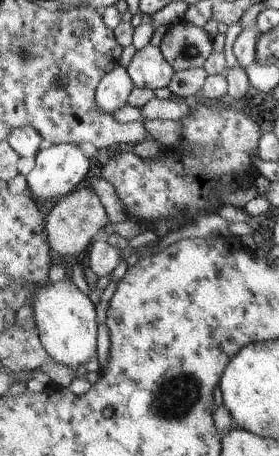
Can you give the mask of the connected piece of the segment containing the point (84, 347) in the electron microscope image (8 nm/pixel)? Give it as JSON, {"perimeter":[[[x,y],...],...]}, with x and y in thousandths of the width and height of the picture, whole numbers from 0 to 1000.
{"perimeter":[[[251,607],[211,621],[179,616],[176,623],[136,629],[115,656],[125,660],[118,678],[133,719],[201,807],[211,811],[226,800],[290,818],[305,796],[319,796],[341,781],[351,783],[358,715],[344,664]]]}

